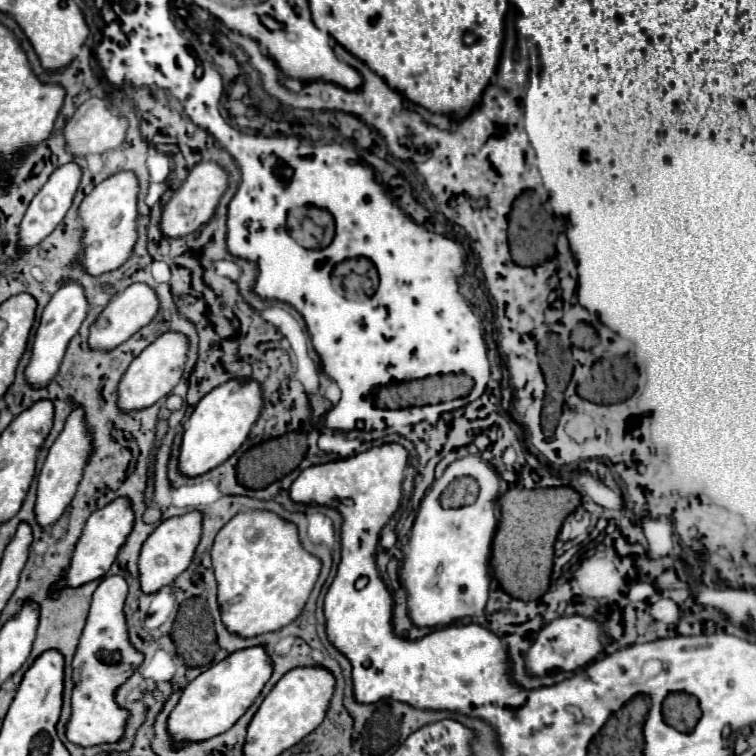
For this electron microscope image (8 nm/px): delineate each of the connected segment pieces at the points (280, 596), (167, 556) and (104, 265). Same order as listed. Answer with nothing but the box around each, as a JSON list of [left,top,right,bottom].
[[214,511,322,637],[140,511,202,593],[80,171,140,275]]

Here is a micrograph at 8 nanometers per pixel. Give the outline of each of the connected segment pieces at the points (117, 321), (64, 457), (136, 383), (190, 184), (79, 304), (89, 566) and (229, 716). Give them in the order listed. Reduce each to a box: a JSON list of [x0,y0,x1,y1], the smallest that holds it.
[[90,283,160,349],[36,409,90,527],[118,331,188,411],[160,161,228,237],[26,279,88,387],[66,497,134,587],[168,645,274,741]]

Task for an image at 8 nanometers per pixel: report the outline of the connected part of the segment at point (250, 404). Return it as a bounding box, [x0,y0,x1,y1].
[180,377,264,477]

